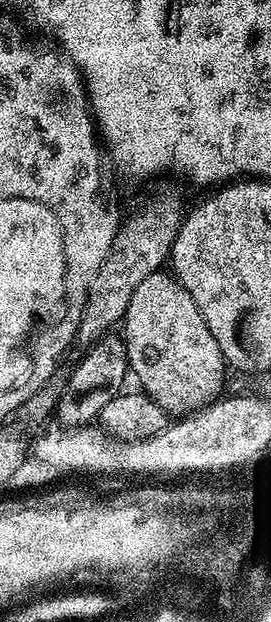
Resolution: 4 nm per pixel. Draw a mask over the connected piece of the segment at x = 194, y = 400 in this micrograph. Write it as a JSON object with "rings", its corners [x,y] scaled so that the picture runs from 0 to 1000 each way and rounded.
{"rings":[[[590,434],[546,441],[542,447],[483,474],[454,516],[454,545],[469,556],[476,595],[487,609],[506,609],[517,629],[539,630],[627,670],[679,672],[734,662],[819,635],[815,622],[830,617],[838,587],[808,563],[808,550],[793,550],[793,537],[764,531],[764,518],[749,518],[749,505],[734,505],[734,492],[720,492],[720,479],[690,469],[635,436]]]}

